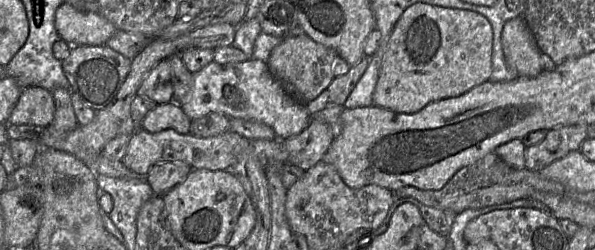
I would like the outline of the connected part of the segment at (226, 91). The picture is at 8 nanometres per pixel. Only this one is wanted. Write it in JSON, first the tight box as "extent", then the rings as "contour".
{"extent":[180,58,312,140],"contour":[[[250,58],[226,64],[212,61],[194,73],[192,78],[192,88],[186,95],[185,102],[180,105],[190,120],[218,112],[228,118],[262,122],[273,128],[279,140],[301,133],[310,124],[312,115],[306,104],[291,96],[262,60]]]}

